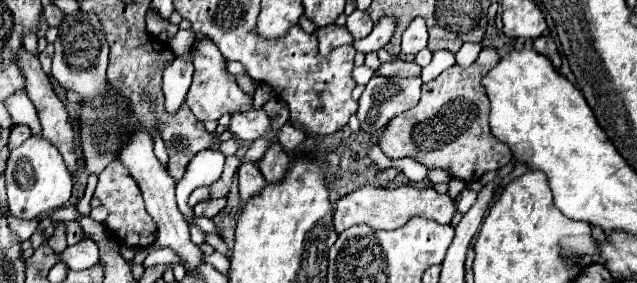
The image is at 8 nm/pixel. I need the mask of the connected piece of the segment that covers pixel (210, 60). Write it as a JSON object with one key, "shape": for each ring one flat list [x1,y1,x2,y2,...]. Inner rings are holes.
{"shape":[[204,40,198,44,198,50,194,54,194,80,192,80,192,86,188,90,188,96,186,96,186,102,192,110,192,114,206,122,206,120,218,120,224,112,246,112,246,110,252,110,254,104,252,104,252,96,242,92,240,86,236,84,234,76,228,74,226,66,224,66,224,56,220,54,220,50,216,48,216,44,212,40]]}

